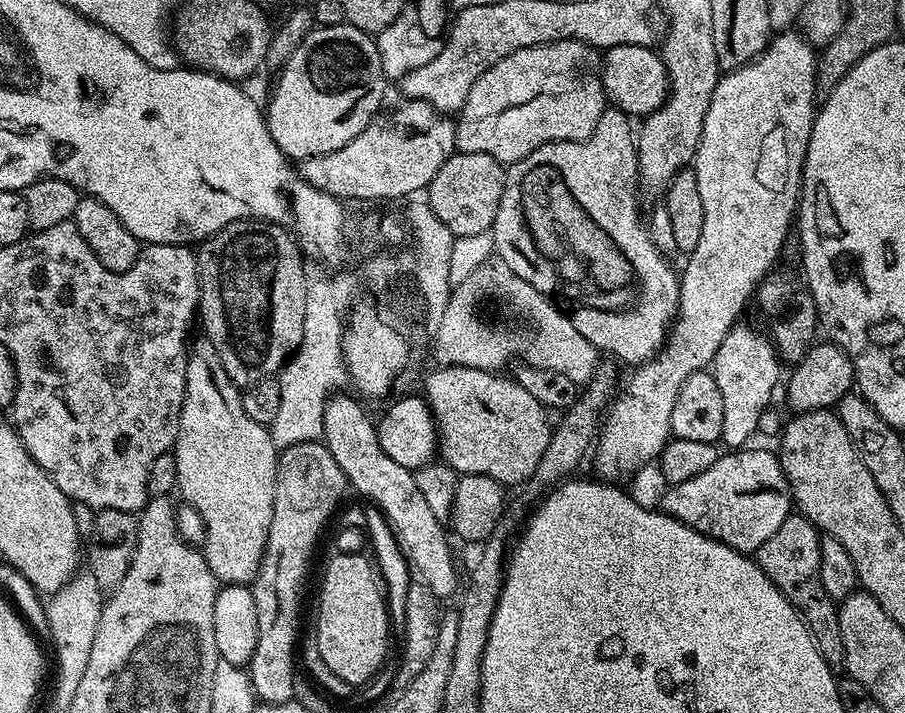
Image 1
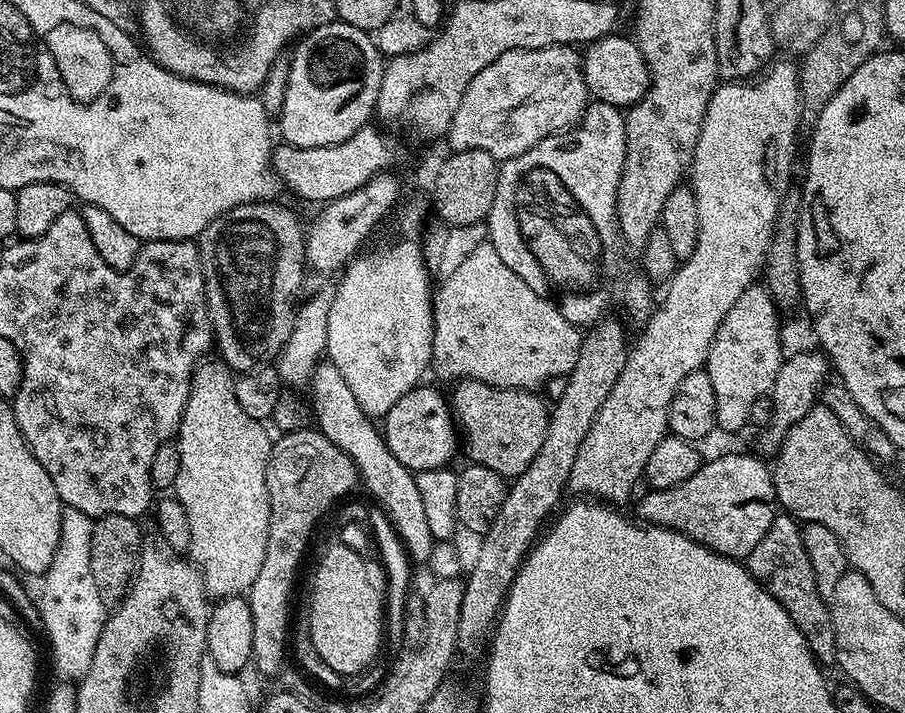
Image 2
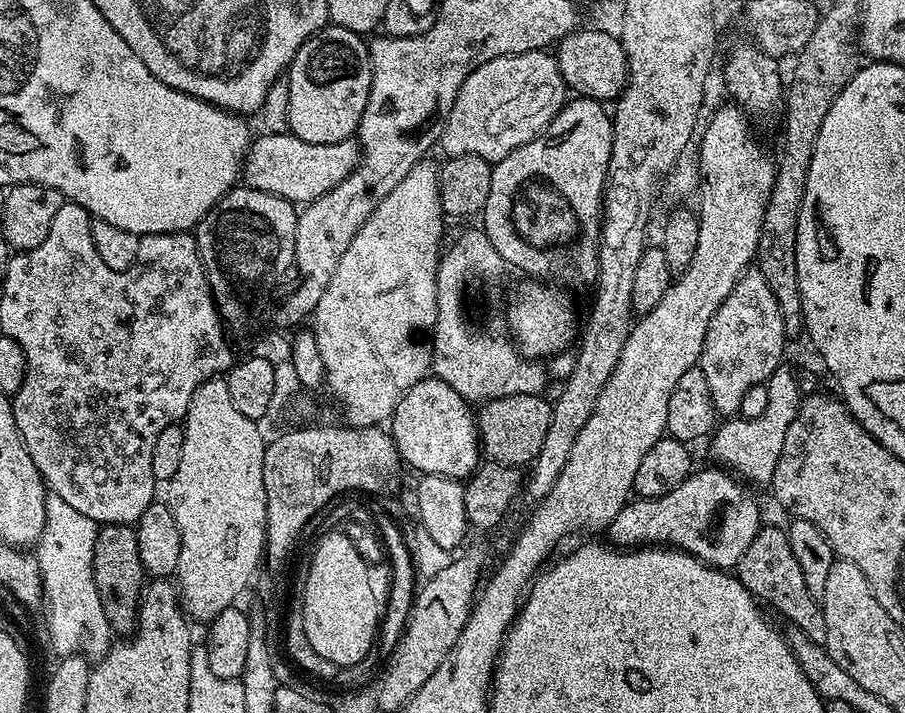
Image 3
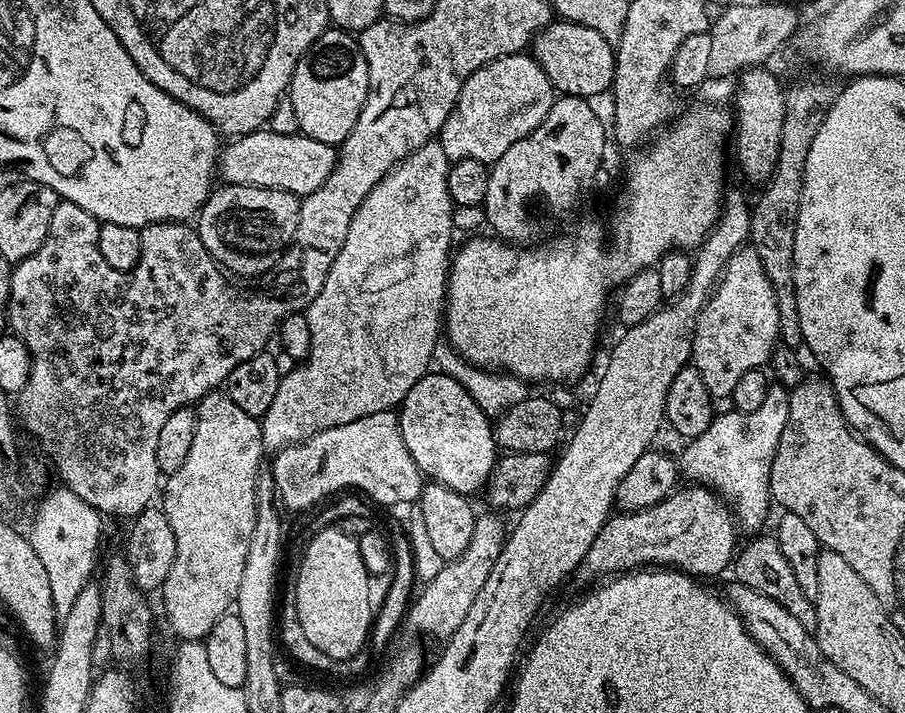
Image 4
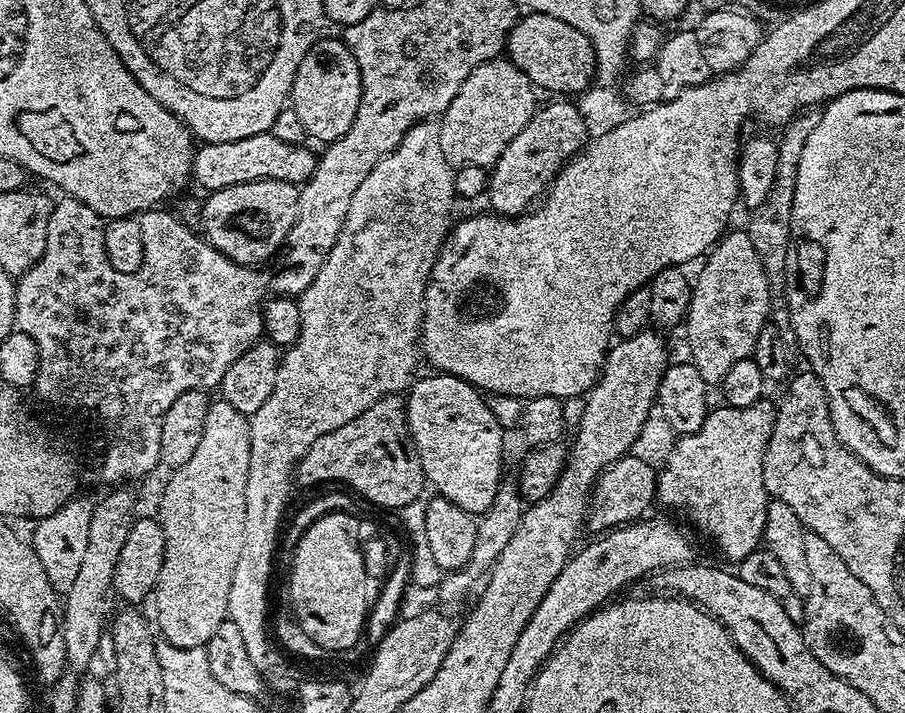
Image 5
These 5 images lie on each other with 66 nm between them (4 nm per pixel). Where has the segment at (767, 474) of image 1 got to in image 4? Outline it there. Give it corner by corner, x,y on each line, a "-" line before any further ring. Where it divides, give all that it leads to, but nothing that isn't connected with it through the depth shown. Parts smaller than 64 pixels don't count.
680,486
653,508
609,516
602,530
598,530
598,538
590,542
590,550
586,550
586,558
580,563
578,572
592,580
595,576
611,578
659,566
697,578
716,576
733,563
738,551
736,532
738,525
731,507
711,488

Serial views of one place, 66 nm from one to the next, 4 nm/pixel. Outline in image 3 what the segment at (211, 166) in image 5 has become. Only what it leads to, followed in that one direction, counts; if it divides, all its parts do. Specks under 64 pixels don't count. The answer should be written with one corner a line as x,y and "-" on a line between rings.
289,131
260,134
248,145
248,155
242,165
242,180
247,187
278,194
297,206
307,206
355,172
361,155
359,143
352,138
333,144
319,144
302,142
302,138

